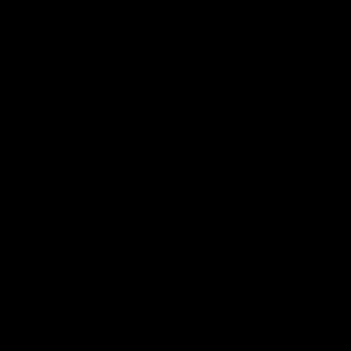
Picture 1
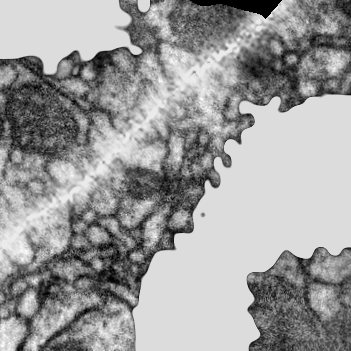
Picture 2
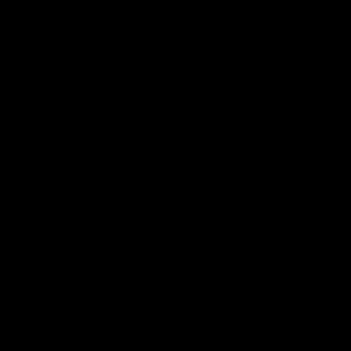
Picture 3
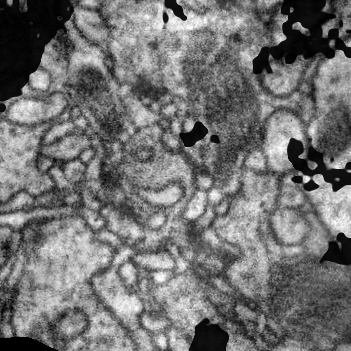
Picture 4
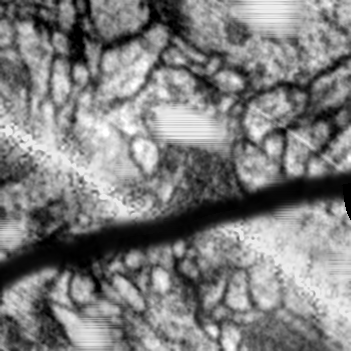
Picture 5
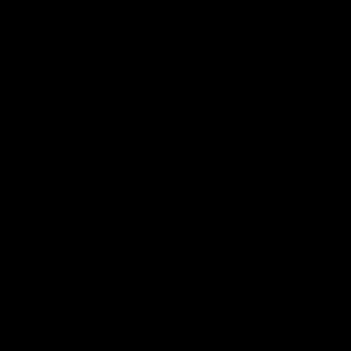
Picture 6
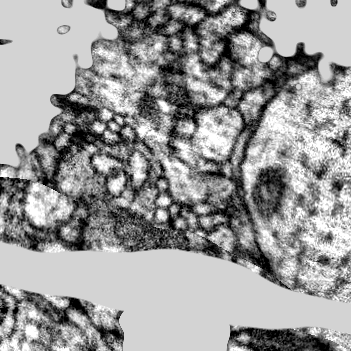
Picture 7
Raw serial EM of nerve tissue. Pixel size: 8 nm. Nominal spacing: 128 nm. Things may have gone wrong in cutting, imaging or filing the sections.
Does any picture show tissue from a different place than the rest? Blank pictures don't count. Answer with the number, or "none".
none

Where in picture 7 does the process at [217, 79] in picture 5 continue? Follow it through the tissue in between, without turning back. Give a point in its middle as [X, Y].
[192, 15]

